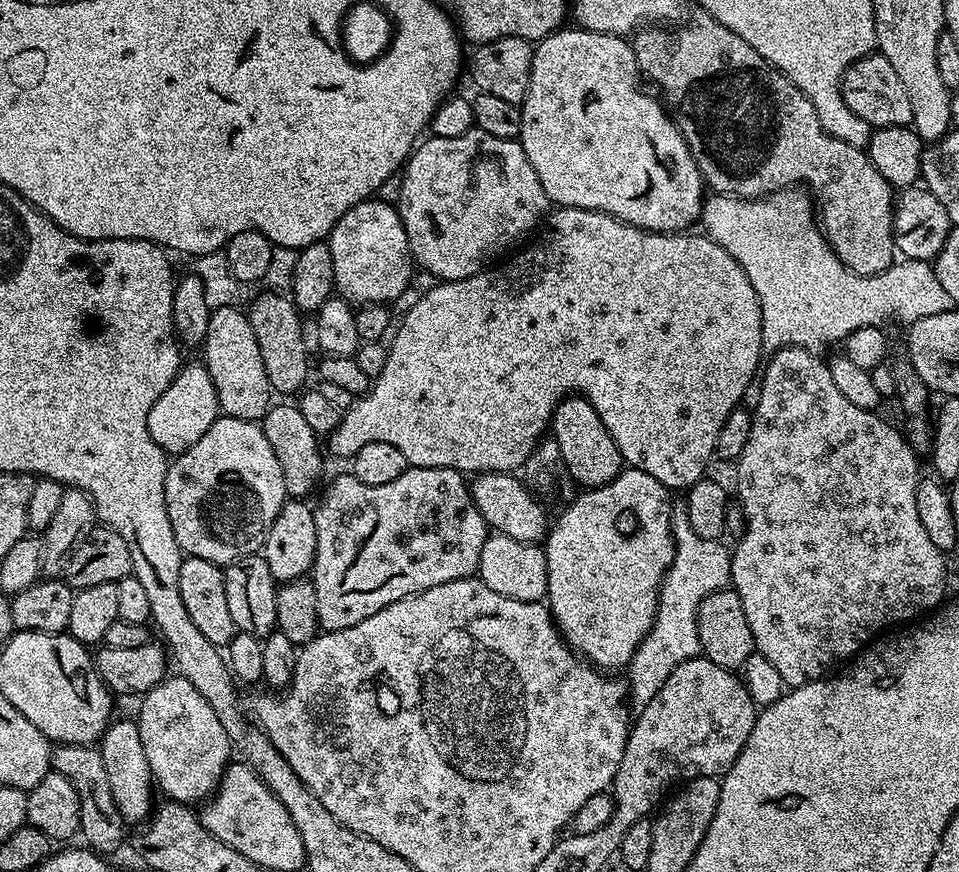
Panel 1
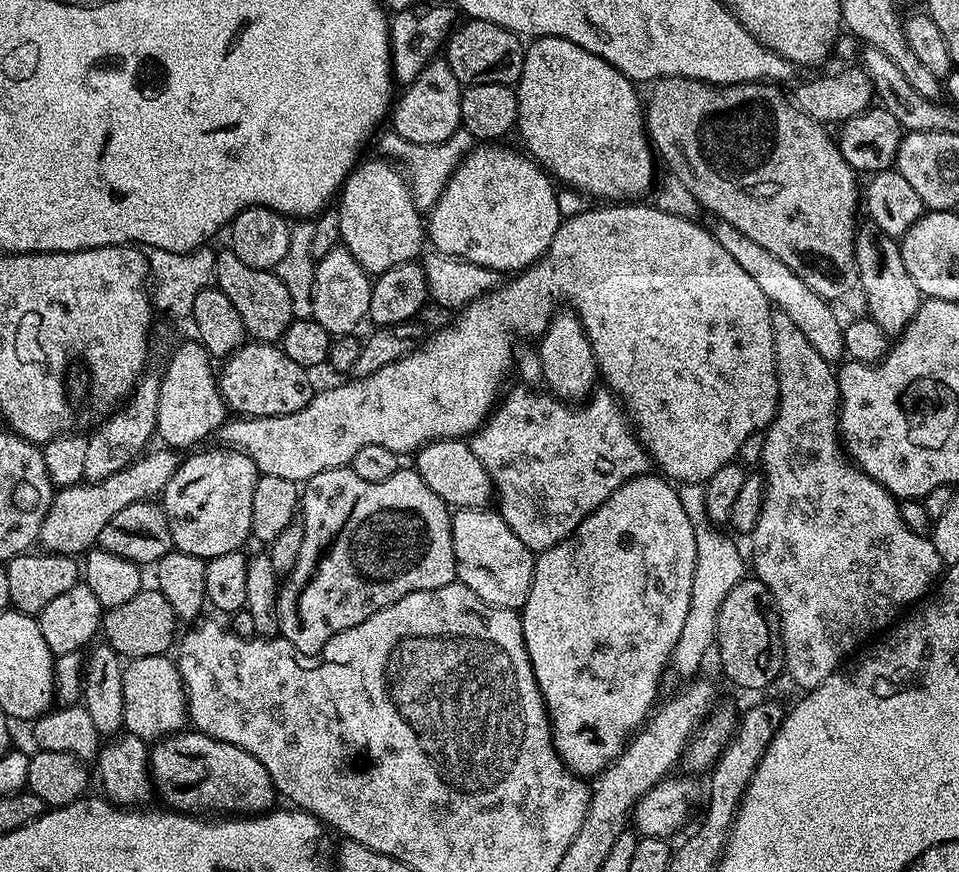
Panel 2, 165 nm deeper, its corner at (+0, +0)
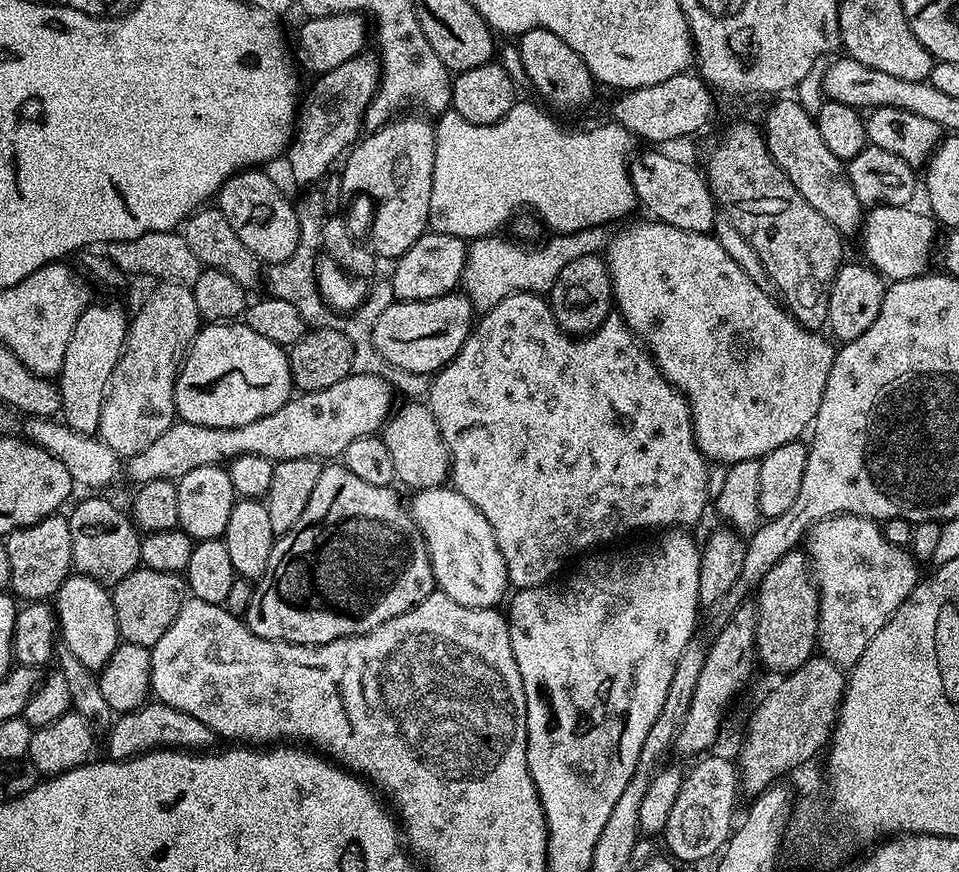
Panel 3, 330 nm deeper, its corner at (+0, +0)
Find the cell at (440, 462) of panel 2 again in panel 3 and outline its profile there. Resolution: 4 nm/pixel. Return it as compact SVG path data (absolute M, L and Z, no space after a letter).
M424 402L404 404L399 408L400 405L384 421L382 429L397 481L411 490L441 487L449 479L452 459L448 456L448 447L438 430L434 414Z

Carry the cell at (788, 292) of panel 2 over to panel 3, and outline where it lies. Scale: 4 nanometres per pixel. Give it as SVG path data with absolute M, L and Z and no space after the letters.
M664 150L648 151L652 152L637 151L628 165L629 178L637 201L643 206L645 204L652 211L649 213L664 224L678 226L678 230L711 233L718 208L713 201L705 173L676 156L667 156Z

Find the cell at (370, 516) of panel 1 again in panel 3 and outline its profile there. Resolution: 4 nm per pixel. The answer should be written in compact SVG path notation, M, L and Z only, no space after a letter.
M325 466L317 484L314 485L314 494L310 494L310 502L306 502L306 510L302 510L302 518L294 522L294 526L287 534L277 536L276 543L270 550L270 562L266 562L266 570L260 575L259 580L255 581L250 606L246 613L248 629L258 634L258 638L281 640L287 644L325 644L334 642L338 638L372 632L374 626L382 626L382 622L390 622L390 618L406 614L406 610L418 606L418 602L422 602L429 594L437 591L426 542L412 520L411 511L406 507L405 501L404 504L400 501L396 490L392 486L370 486L367 482L362 482L362 478L350 474L350 470L346 470L343 466Z

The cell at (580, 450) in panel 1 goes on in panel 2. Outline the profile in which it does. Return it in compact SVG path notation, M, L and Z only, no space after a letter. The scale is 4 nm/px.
M557 311L544 335L539 337L538 347L542 360L543 383L551 395L557 400L569 402L583 402L592 395L598 384L596 355L590 338L584 333L579 319L571 311Z

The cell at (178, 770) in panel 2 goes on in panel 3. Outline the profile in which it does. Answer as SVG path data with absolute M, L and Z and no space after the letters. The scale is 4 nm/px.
M149 702L132 712L117 715L106 733L106 739L108 739L107 759L130 760L133 756L154 752L157 748L208 750L215 745L212 743L217 743L218 737L210 730L210 726L202 726L198 718L182 710L174 710L174 706Z

